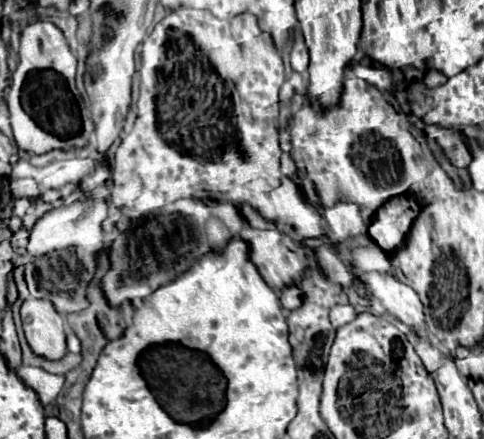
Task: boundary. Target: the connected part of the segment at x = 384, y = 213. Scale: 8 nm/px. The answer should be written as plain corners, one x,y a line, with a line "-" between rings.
400,195
400,197
390,199
376,211
374,221
370,223
370,227
368,227
370,239
384,253
396,251
402,245
418,211
420,211
420,207
410,195

